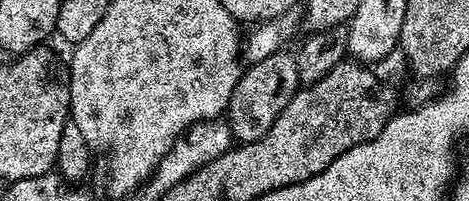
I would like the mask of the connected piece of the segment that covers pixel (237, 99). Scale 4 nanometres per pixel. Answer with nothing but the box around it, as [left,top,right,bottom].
[227,50,301,144]

